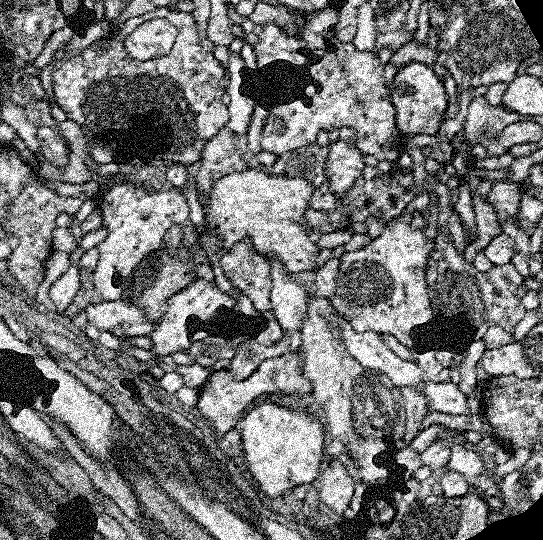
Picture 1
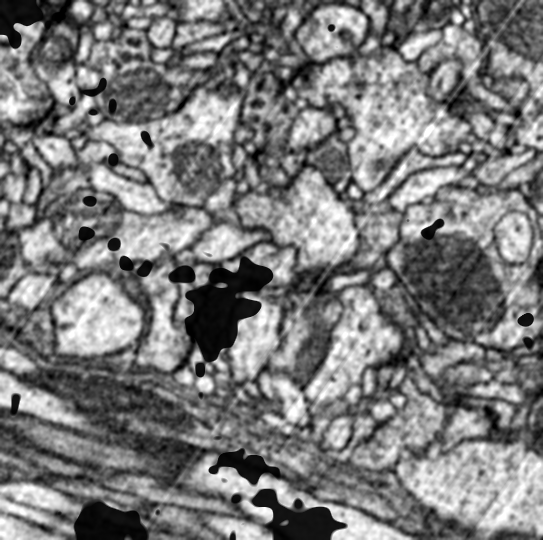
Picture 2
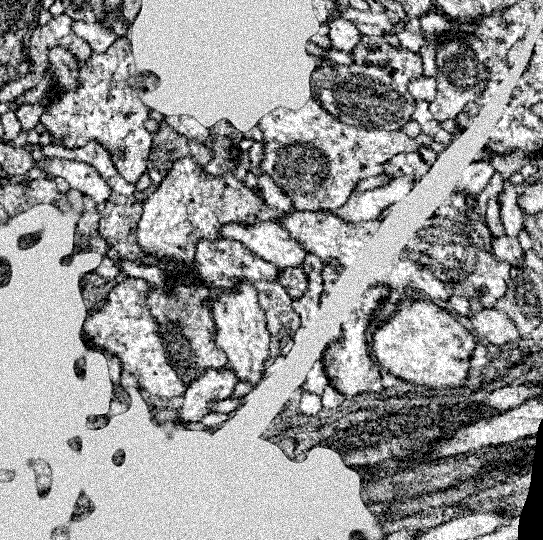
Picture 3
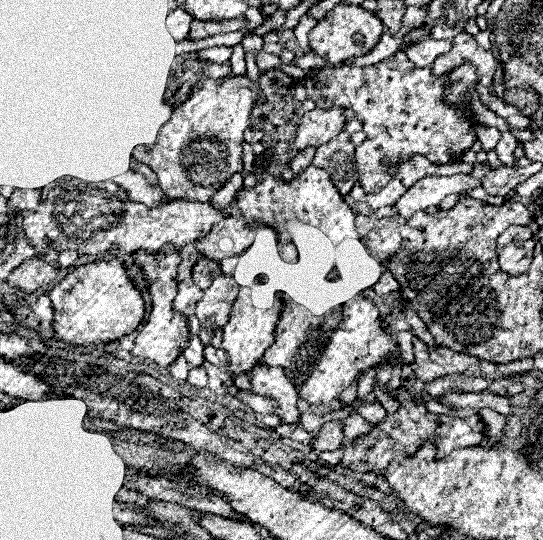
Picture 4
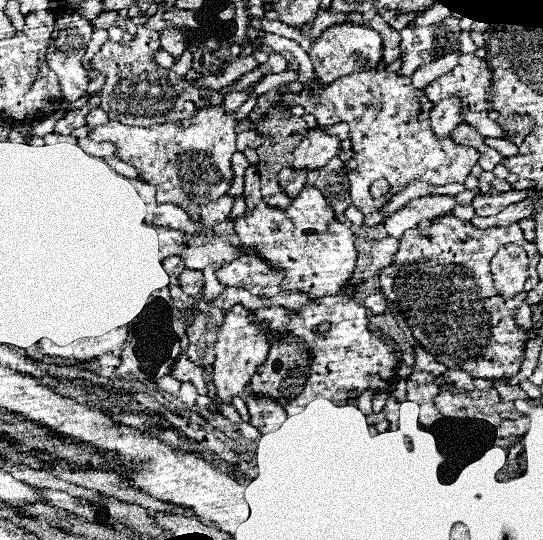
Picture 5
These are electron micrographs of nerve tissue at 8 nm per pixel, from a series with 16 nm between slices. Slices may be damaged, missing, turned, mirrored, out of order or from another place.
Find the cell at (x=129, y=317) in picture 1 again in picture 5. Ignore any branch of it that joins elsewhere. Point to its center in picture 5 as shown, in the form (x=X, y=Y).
(x=270, y=417)

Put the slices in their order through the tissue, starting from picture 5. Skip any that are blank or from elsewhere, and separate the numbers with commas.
5, 1, 2, 3, 4

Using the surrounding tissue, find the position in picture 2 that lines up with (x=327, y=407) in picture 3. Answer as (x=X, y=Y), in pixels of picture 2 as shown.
(x=188, y=384)

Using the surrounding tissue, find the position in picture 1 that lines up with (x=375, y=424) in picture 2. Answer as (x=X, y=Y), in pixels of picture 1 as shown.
(x=55, y=252)

